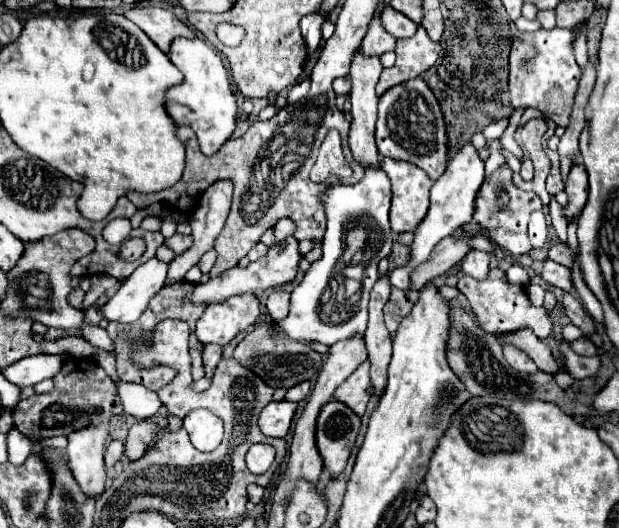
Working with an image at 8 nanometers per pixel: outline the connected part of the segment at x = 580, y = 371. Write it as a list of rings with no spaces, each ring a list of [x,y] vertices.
[[[563,340],[559,344],[559,350],[565,358],[563,364],[567,364],[567,372],[573,376],[573,378],[589,378],[589,376],[595,376],[597,370],[601,368],[601,360],[599,356],[591,356],[591,358],[585,358],[585,356],[579,356],[571,350],[569,342]]]

